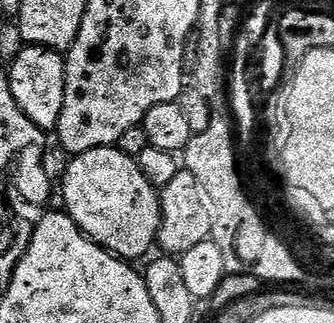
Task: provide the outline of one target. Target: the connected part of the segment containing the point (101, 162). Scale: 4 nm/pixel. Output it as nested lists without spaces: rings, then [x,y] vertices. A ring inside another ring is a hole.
[[[119,147],[95,149],[75,154],[71,158],[68,170],[64,173],[63,208],[78,223],[78,227],[91,241],[98,243],[107,253],[136,263],[139,257],[147,258],[148,252],[156,245],[156,236],[160,226],[160,194],[142,175],[137,158],[127,157]]]

